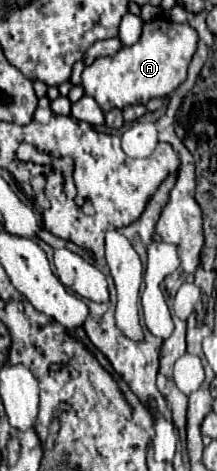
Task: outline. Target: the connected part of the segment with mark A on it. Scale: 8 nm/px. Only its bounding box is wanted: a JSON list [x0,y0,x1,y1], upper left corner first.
[84,16,198,112]

